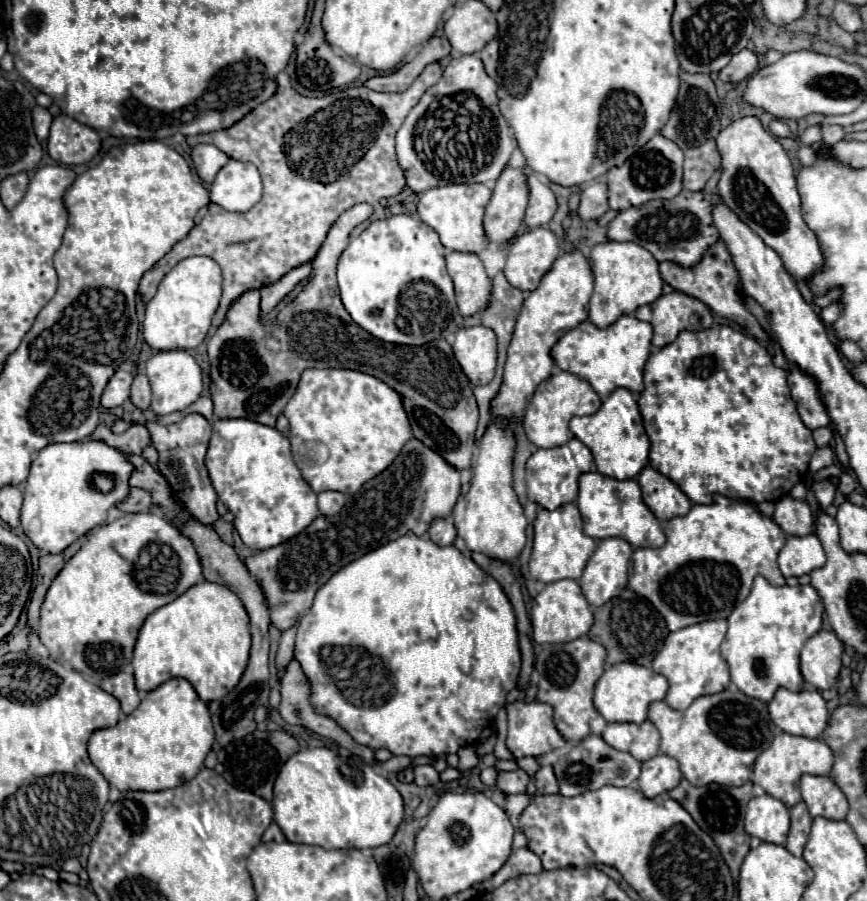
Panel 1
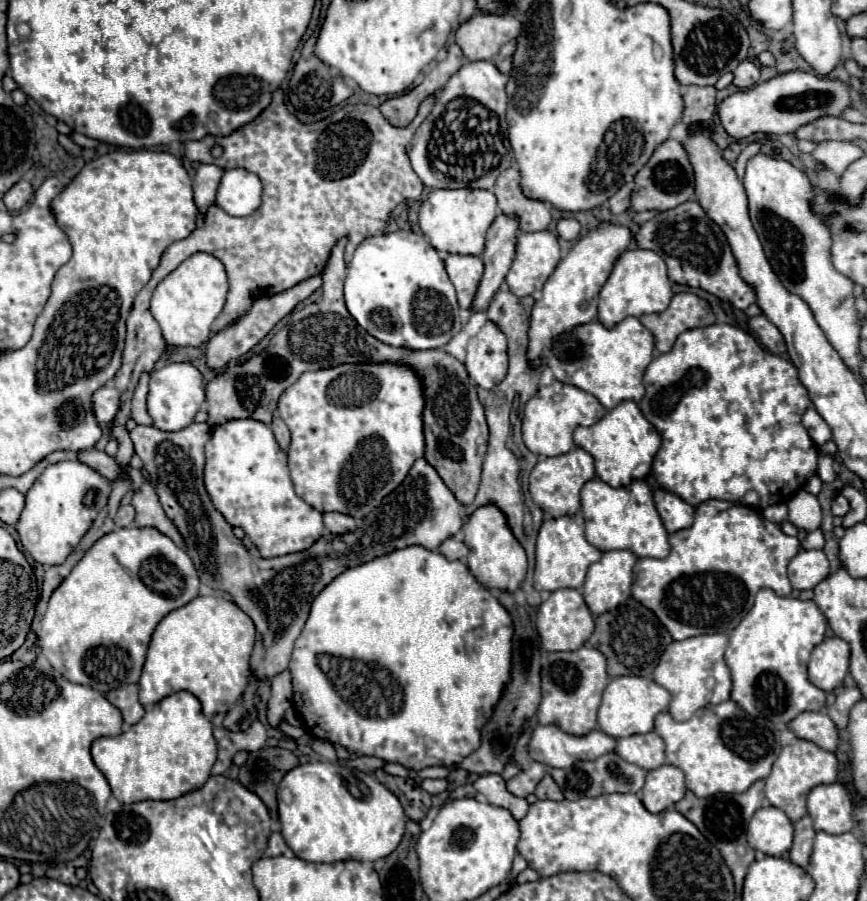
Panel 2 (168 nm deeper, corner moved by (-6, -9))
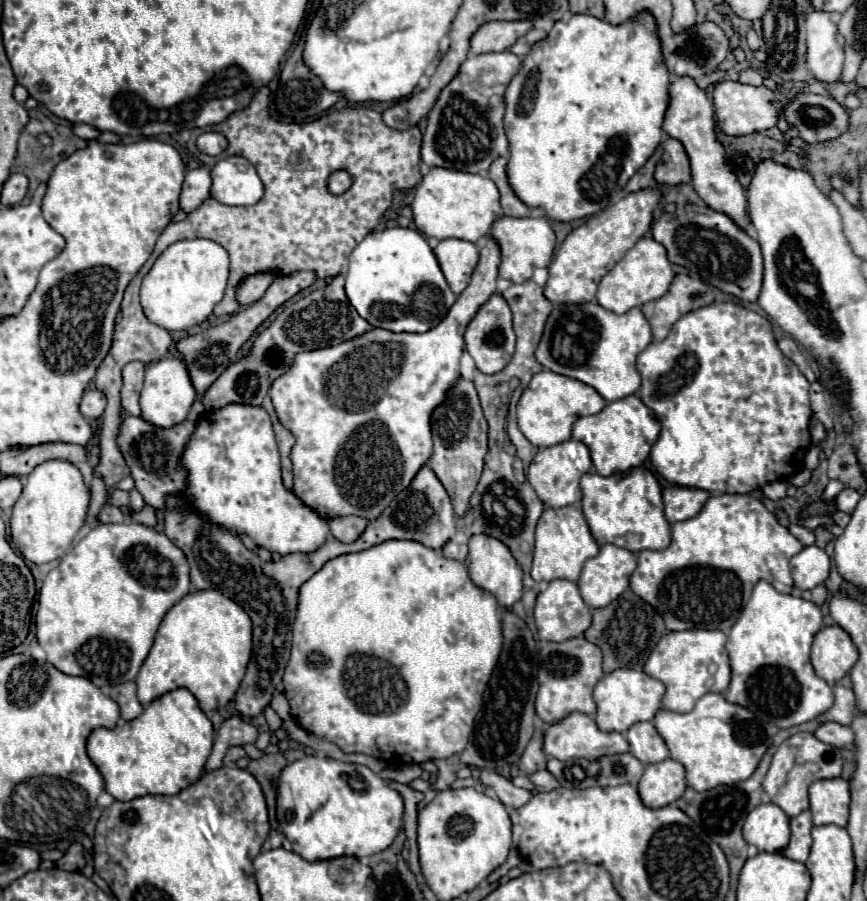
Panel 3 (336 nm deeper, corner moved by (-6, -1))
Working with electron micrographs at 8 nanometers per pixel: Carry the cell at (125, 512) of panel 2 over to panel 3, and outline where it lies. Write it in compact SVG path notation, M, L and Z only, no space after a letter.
M105 504L105 506L101 508L101 512L99 512L97 520L99 520L99 522L113 522L113 524L121 524L121 522L123 522L123 514L121 514L121 510L119 510L117 506L113 506L113 504Z

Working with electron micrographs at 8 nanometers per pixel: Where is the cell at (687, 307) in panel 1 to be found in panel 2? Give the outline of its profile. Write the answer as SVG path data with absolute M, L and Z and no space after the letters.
M681 292L675 294L669 308L661 314L645 314L639 318L645 328L655 336L657 352L669 352L675 344L675 338L691 328L703 328L715 324L715 316L709 304L695 294Z

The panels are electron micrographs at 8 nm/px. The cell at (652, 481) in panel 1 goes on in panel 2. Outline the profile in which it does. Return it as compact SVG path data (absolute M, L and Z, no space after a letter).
M655 490L653 500L655 500L657 512L663 520L663 526L669 534L683 530L683 528L689 528L693 524L695 508L691 504L679 500L679 496L675 496L667 490Z

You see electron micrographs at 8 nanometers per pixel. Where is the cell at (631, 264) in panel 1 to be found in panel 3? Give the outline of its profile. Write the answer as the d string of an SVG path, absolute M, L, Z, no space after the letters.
M641 238L615 264L615 268L603 276L603 280L599 282L599 288L597 288L597 302L615 314L623 314L623 312L631 310L633 306L643 306L645 302L661 298L669 290L673 276L675 276L673 264L667 260L665 246L655 242L653 238Z

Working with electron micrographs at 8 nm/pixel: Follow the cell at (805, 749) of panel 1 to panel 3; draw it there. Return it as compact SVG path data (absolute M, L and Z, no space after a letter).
M797 732L795 736L787 738L773 754L771 768L763 780L763 790L769 794L773 804L783 808L787 816L797 816L799 812L809 810L809 784L821 778L837 778L841 774L841 766L843 760L839 748L823 744L811 732Z

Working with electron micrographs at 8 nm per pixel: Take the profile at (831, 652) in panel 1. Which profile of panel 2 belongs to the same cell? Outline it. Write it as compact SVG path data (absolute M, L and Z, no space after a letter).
M837 636L825 638L811 652L807 676L823 692L833 692L843 684L849 670L849 644Z

